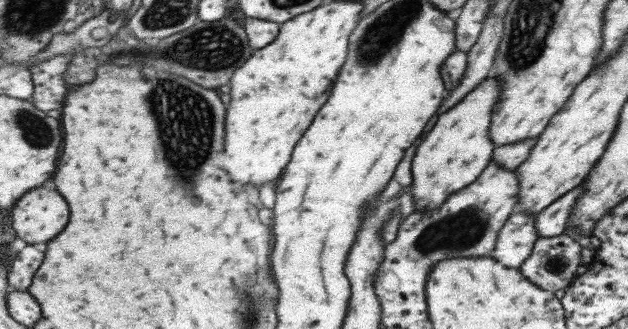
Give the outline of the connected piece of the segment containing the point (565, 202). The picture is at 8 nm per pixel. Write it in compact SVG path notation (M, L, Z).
M583 185L571 189L571 192L555 201L553 205L543 209L536 217L536 228L539 229L539 237L555 237L566 231L571 218L571 206L581 196Z

